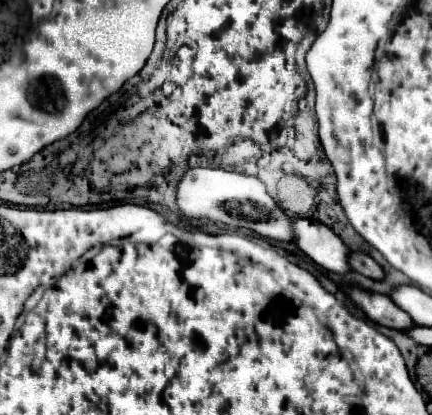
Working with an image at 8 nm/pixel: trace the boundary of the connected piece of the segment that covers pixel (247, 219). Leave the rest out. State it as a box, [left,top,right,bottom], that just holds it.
[175,167,291,241]

